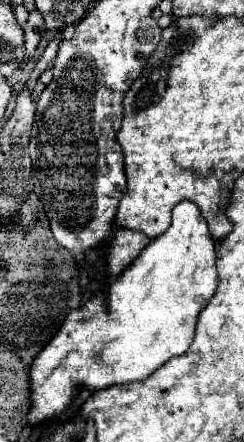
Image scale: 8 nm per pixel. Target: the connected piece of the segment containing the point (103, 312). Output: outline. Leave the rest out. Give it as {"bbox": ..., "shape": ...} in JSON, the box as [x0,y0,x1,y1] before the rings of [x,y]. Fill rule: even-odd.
{"bbox":[29,200,217,424],"shape":[[[183,200],[173,208],[173,222],[139,258],[103,292],[67,314],[61,330],[31,366],[29,424],[63,414],[79,388],[101,390],[151,376],[169,358],[181,356],[193,342],[199,312],[217,290],[215,238],[199,206]]]}

